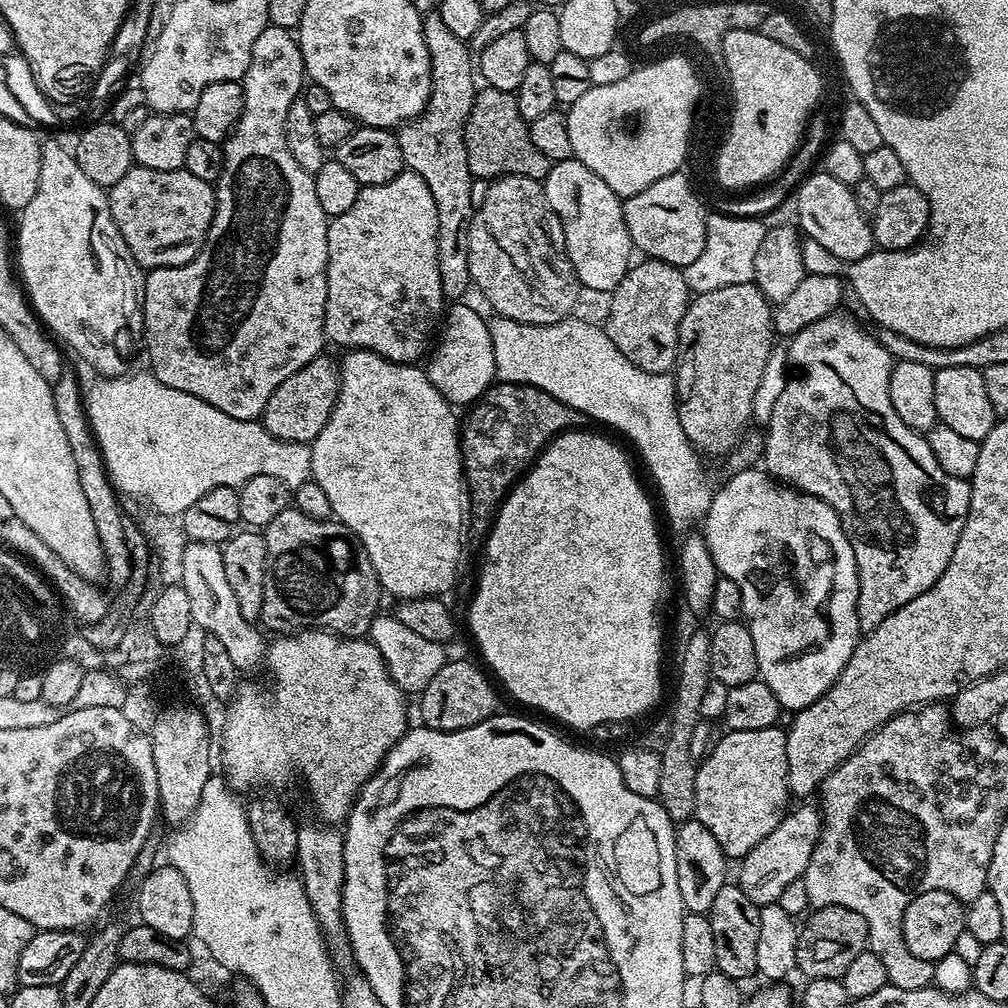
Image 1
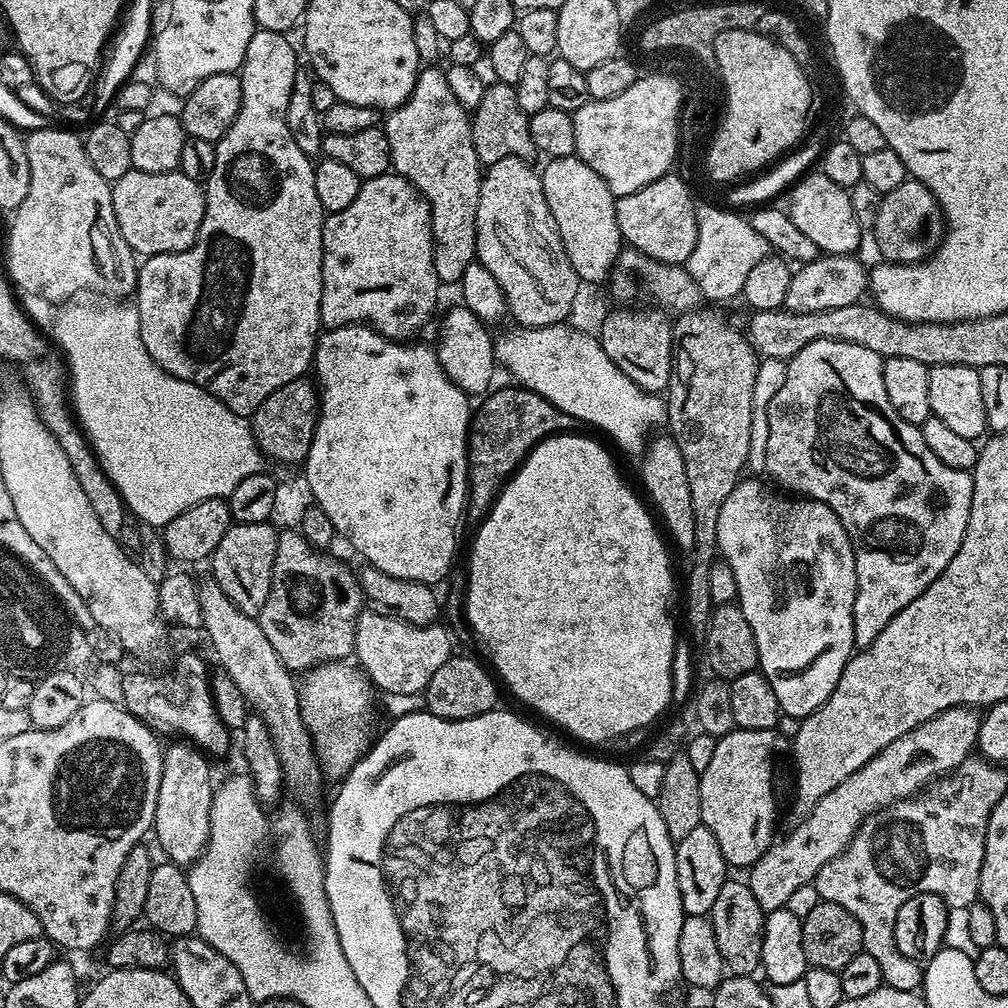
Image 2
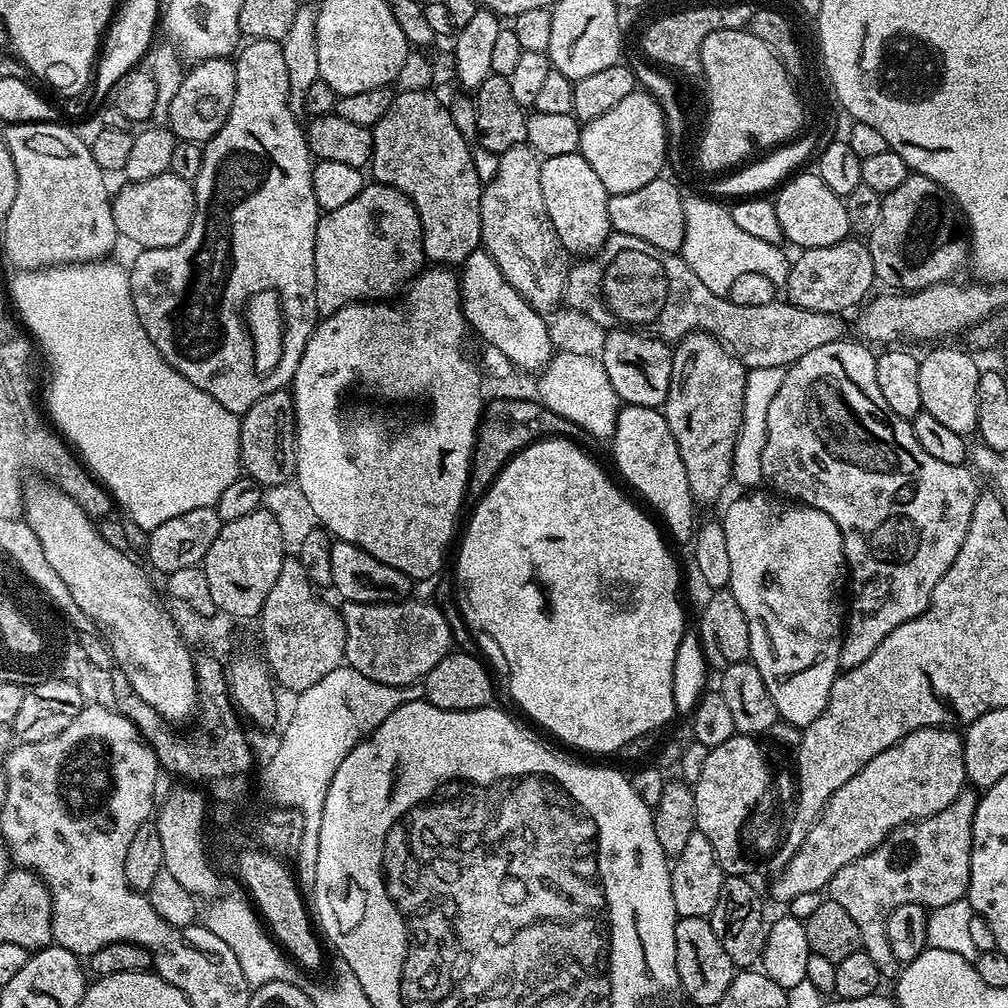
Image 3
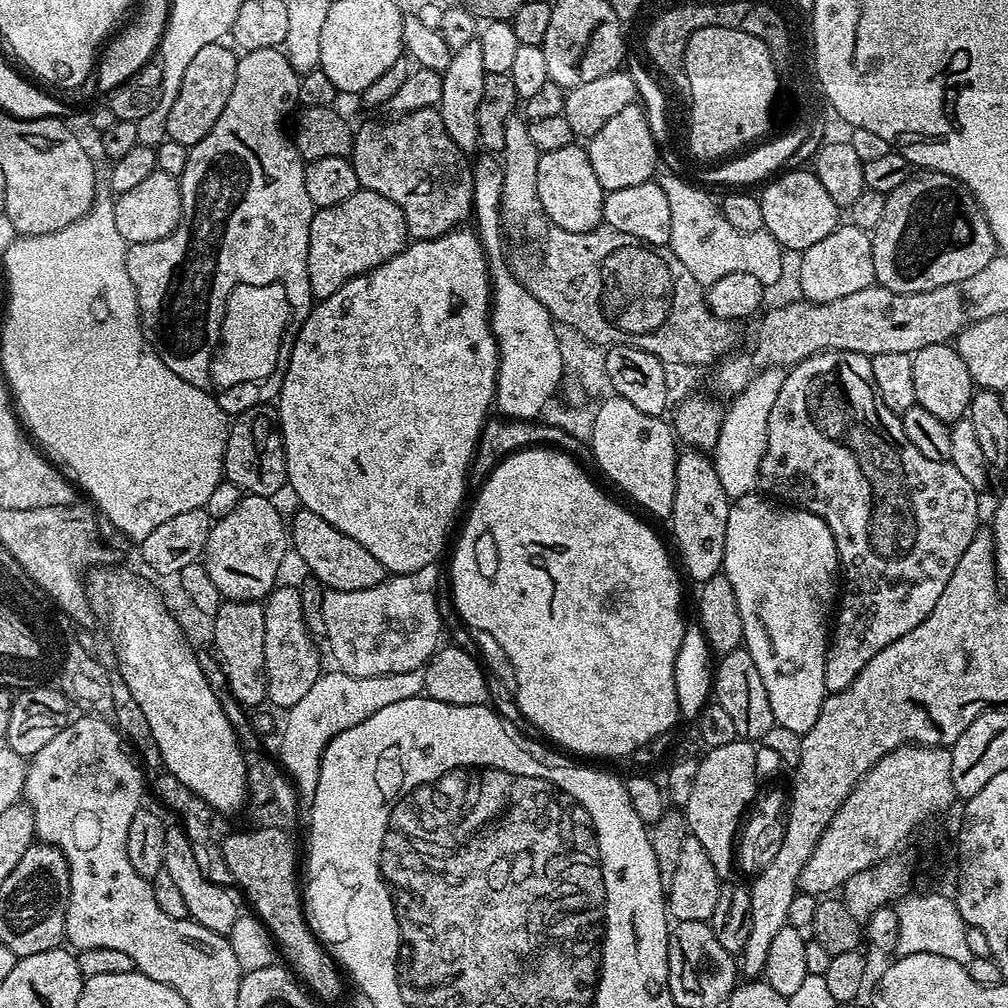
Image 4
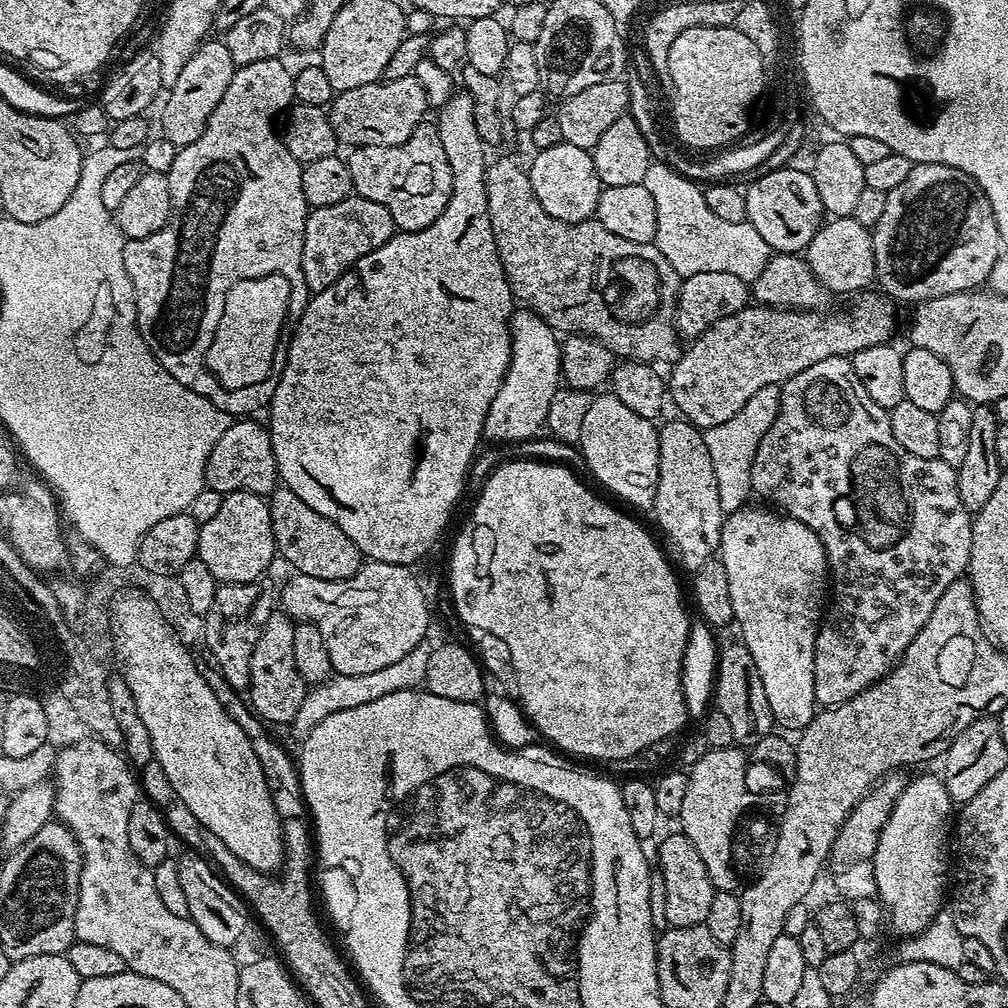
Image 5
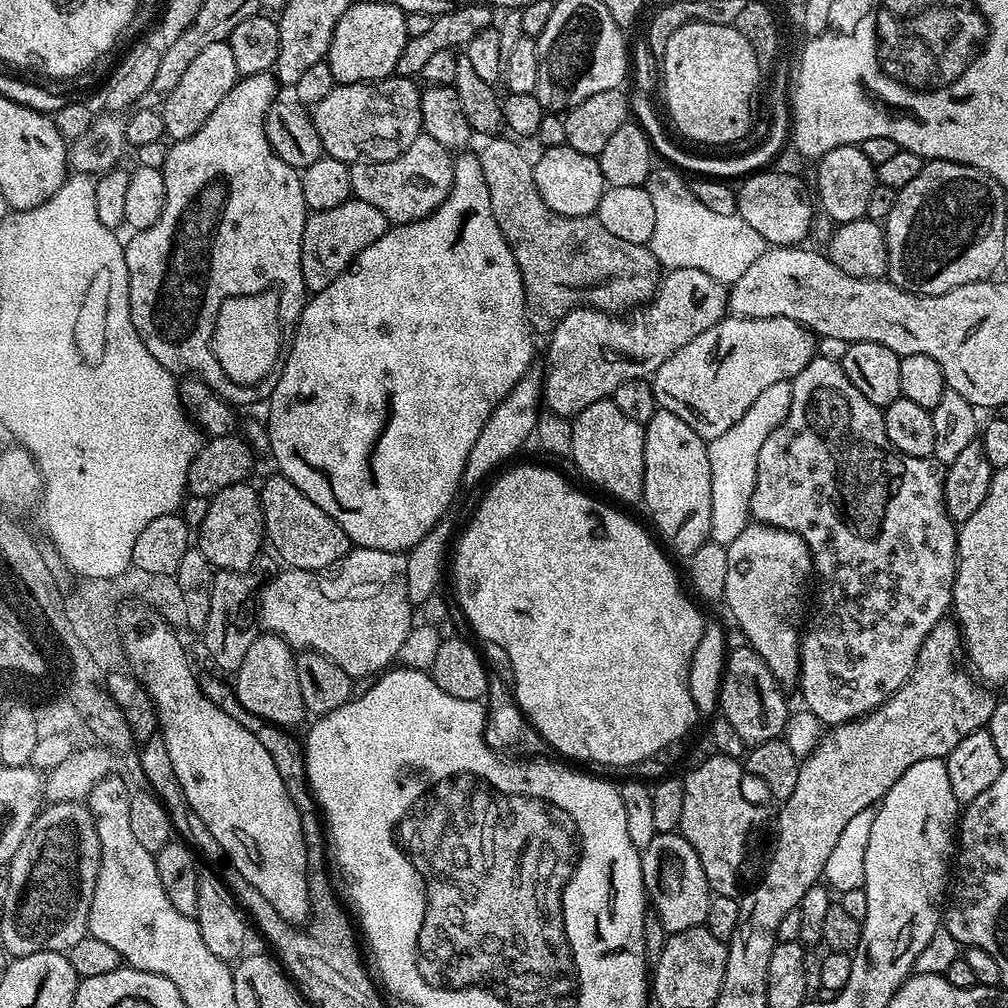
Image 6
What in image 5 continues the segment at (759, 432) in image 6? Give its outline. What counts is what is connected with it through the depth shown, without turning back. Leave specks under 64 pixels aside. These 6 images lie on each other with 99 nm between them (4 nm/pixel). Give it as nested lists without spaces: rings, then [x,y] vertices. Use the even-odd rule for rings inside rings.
[[[781,385],[762,386],[734,418],[722,422],[722,426],[703,429],[706,450],[710,450],[710,462],[714,466],[714,478],[718,478],[718,498],[722,498],[724,513],[736,512],[749,503],[748,496],[752,491],[752,467],[754,454],[758,454],[758,446],[762,438],[766,438],[766,430],[774,426],[774,418],[780,409]]]

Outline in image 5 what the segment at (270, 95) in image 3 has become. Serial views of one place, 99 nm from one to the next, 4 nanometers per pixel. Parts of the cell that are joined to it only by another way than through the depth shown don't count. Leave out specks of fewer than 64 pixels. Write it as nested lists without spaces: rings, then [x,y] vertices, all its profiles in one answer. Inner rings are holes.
[[[283,59],[263,60],[262,62],[250,62],[249,64],[241,64],[237,67],[234,78],[230,78],[230,86],[226,90],[226,94],[222,94],[222,102],[218,102],[214,114],[210,114],[210,122],[206,122],[206,130],[202,130],[202,138],[198,138],[198,142],[190,142],[190,146],[179,149],[174,158],[174,166],[170,166],[170,170],[166,173],[170,182],[170,198],[172,199],[172,213],[166,222],[166,226],[162,226],[162,230],[158,230],[158,234],[150,234],[150,238],[142,238],[141,240],[124,241],[124,253],[122,254],[125,263],[126,272],[129,274],[130,282],[133,283],[134,298],[136,299],[137,308],[137,328],[140,331],[140,337],[144,340],[144,344],[154,354],[154,358],[158,358],[158,362],[162,362],[162,366],[166,366],[166,370],[170,370],[170,374],[174,374],[174,378],[178,378],[178,382],[182,382],[182,386],[186,386],[190,390],[194,390],[194,394],[202,394],[202,398],[206,398],[210,402],[214,402],[214,406],[218,406],[220,412],[226,412],[233,418],[248,418],[256,411],[267,409],[272,402],[272,395],[278,386],[278,382],[282,378],[282,370],[286,366],[286,358],[288,357],[288,348],[284,344],[278,344],[272,352],[270,364],[266,374],[250,384],[242,384],[242,386],[228,386],[222,376],[220,376],[220,356],[224,360],[224,350],[220,352],[220,330],[230,328],[232,324],[232,358],[234,358],[234,340],[236,340],[236,320],[246,322],[246,290],[250,288],[250,294],[256,298],[250,300],[262,300],[258,298],[258,288],[262,288],[262,284],[284,284],[284,286],[274,286],[274,288],[288,288],[286,292],[286,300],[282,300],[282,304],[286,304],[286,308],[294,314],[301,314],[308,305],[310,293],[306,286],[306,278],[302,274],[302,238],[306,230],[306,218],[310,211],[306,202],[306,194],[302,194],[302,165],[290,154],[290,150],[286,150],[283,139],[278,135],[278,128],[272,123],[293,103],[294,86],[292,85],[293,69],[287,68],[283,64]]]

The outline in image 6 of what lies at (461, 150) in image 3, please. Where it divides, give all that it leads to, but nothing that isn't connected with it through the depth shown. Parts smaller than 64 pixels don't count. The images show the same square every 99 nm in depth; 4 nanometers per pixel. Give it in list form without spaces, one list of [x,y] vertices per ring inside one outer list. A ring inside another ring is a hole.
[[[421,134],[410,148],[392,161],[353,163],[350,167],[350,186],[355,199],[370,202],[382,210],[393,225],[409,224],[430,215],[452,189],[453,153],[438,146],[434,138]]]

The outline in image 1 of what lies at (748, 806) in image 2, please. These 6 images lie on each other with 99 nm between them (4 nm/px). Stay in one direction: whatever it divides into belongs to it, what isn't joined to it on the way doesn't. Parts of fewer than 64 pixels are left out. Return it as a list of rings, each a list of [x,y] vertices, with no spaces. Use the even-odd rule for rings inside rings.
[[[780,726],[725,733],[717,739],[708,757],[699,761],[694,782],[694,816],[718,838],[718,846],[722,846],[725,857],[742,858],[750,854],[789,811],[788,733]]]

